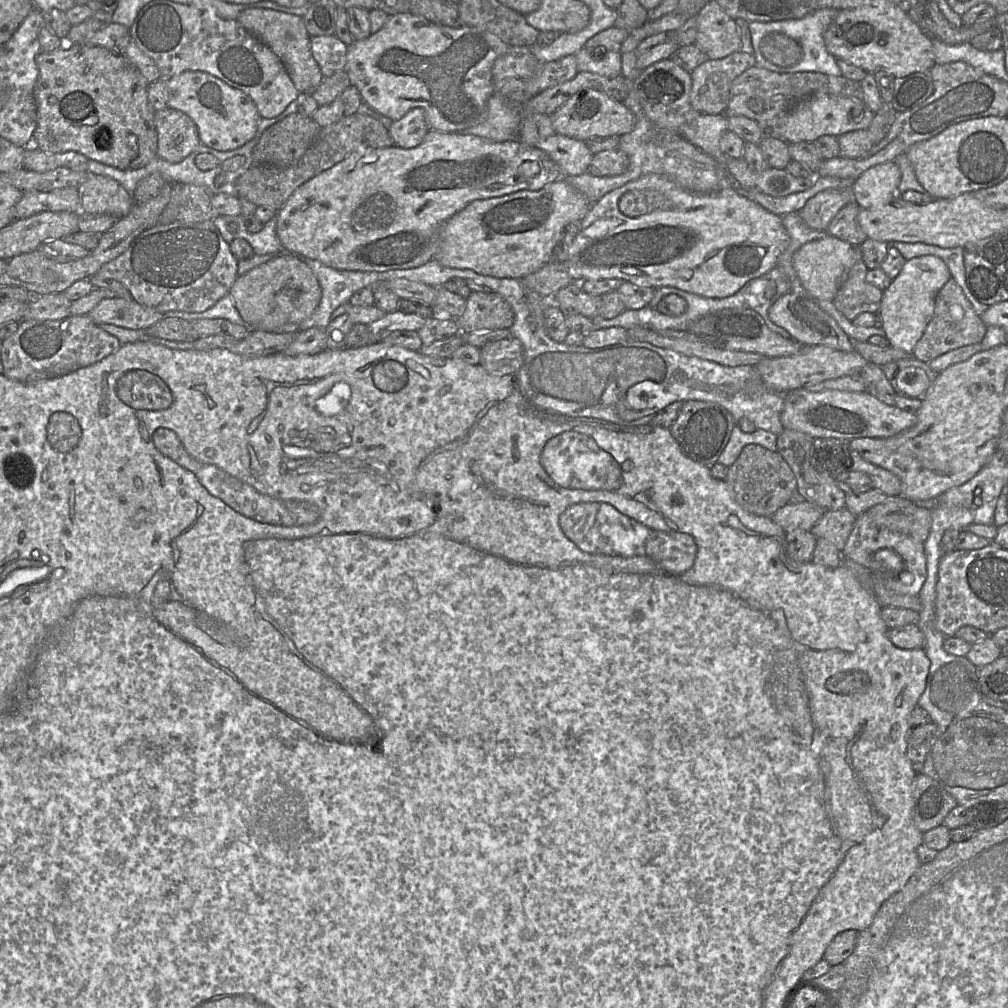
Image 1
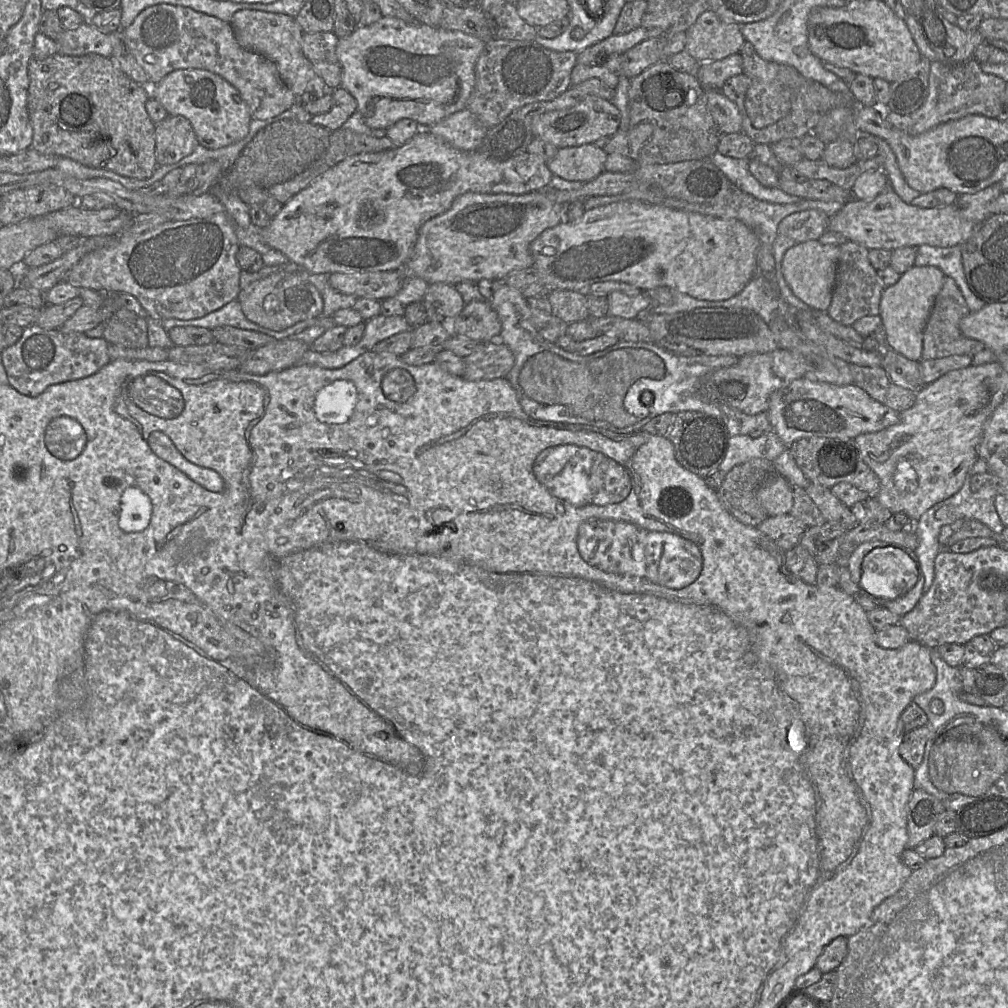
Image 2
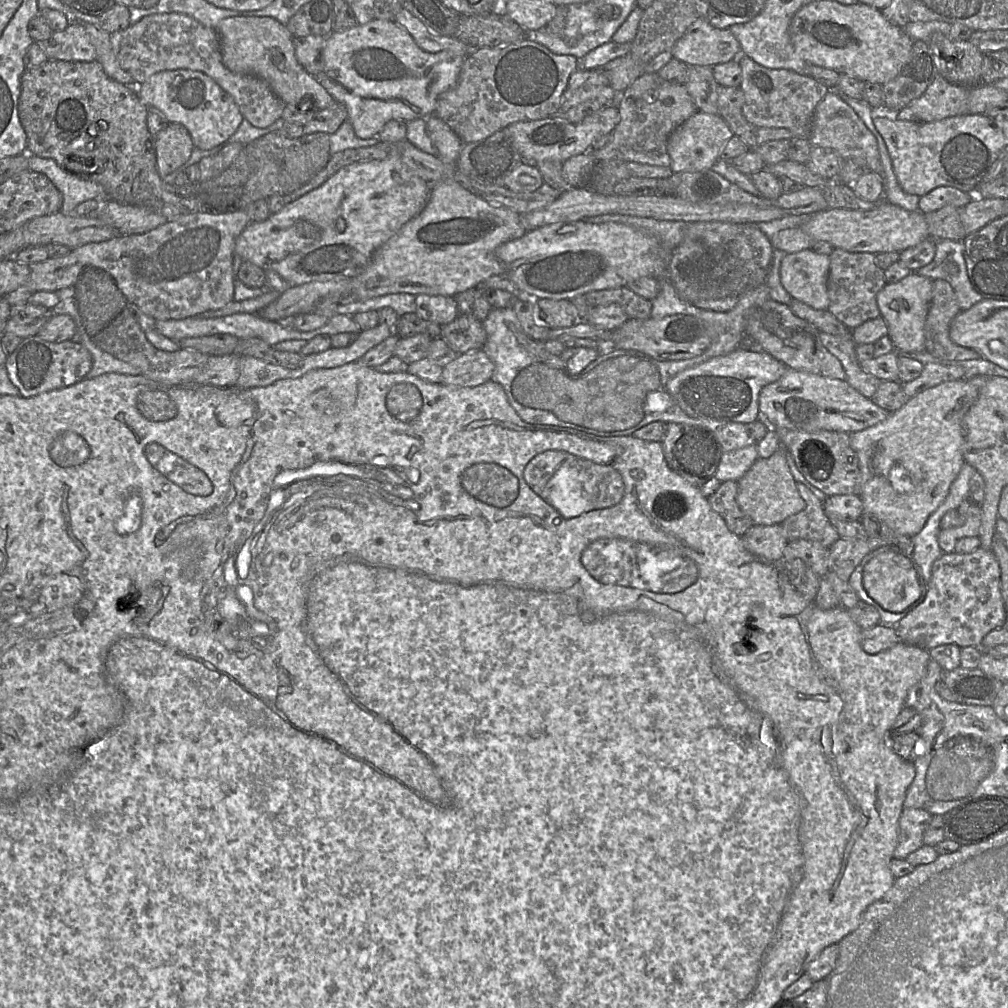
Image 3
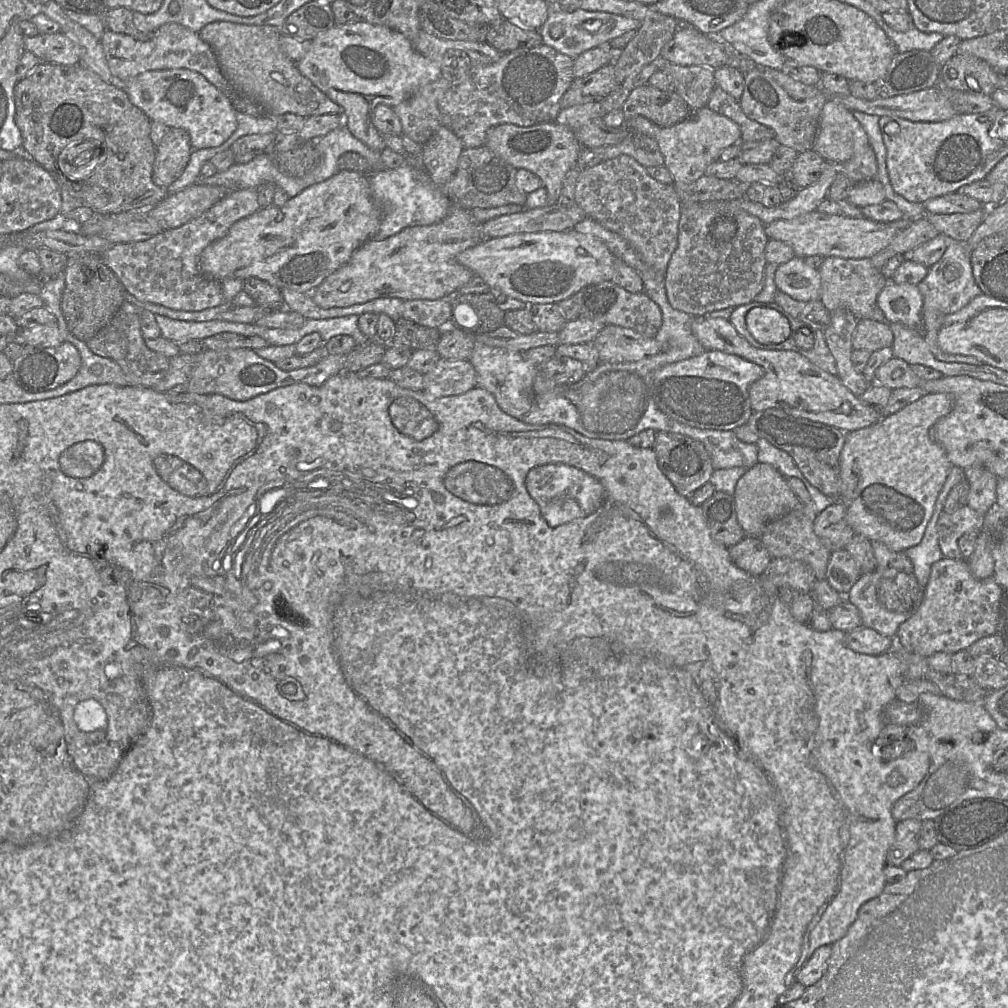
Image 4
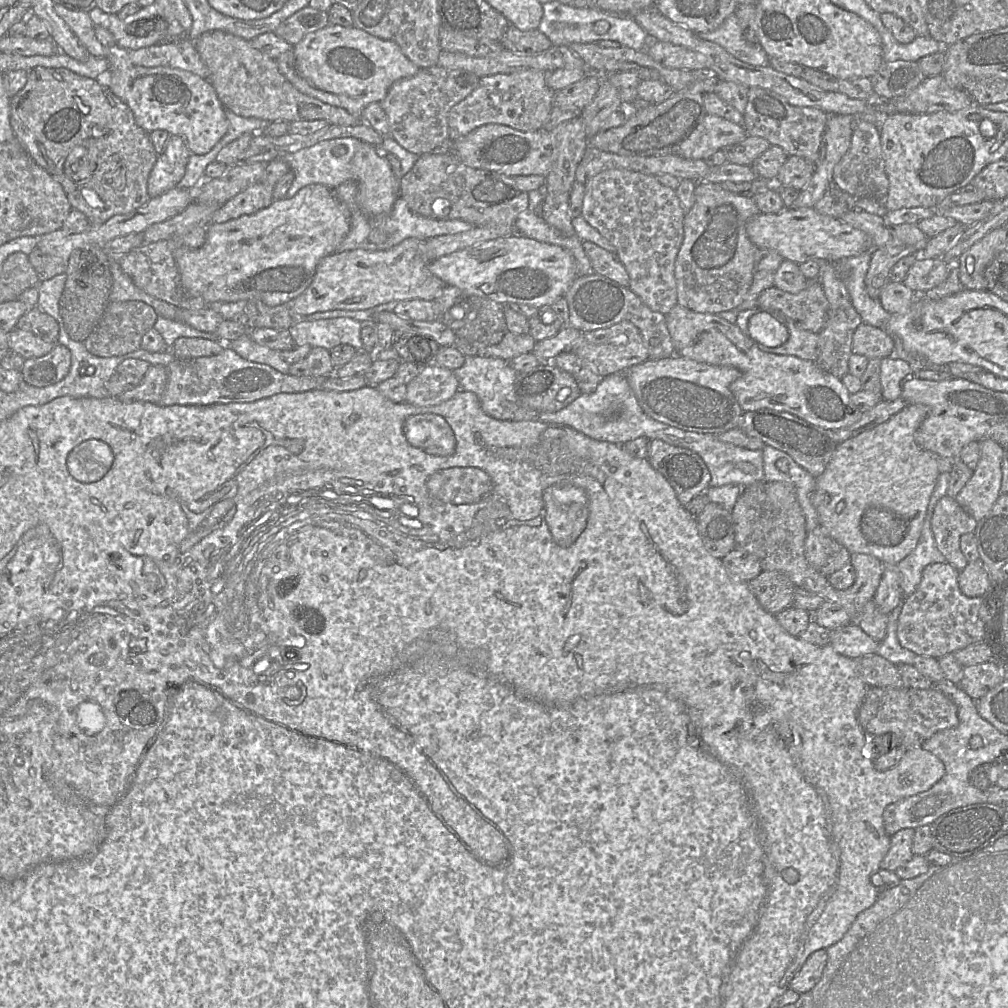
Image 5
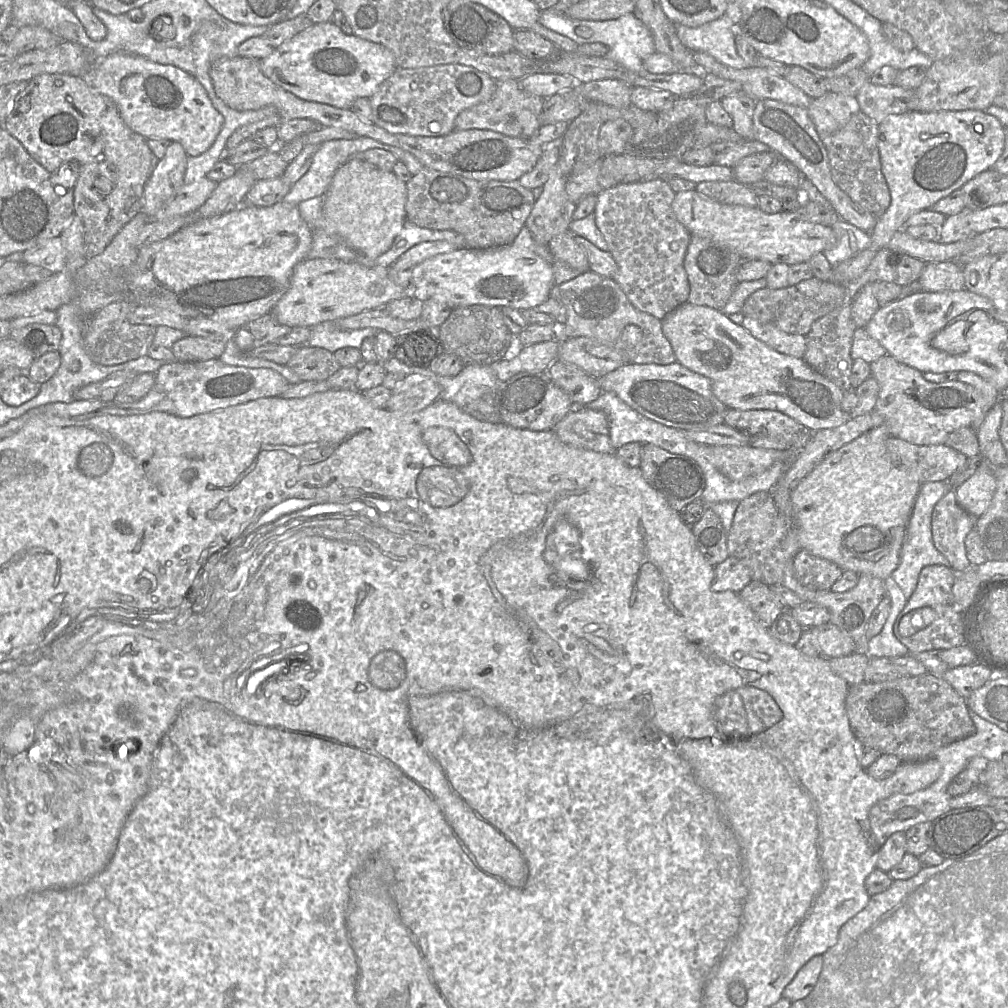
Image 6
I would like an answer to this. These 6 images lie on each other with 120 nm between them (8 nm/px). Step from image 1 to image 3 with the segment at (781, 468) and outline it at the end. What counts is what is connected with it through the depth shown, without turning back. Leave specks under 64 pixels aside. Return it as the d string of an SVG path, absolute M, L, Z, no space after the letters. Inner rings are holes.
M738 481L722 482L720 487L707 499L713 511L725 521L727 528L742 537L753 525L752 519L746 515L737 502Z

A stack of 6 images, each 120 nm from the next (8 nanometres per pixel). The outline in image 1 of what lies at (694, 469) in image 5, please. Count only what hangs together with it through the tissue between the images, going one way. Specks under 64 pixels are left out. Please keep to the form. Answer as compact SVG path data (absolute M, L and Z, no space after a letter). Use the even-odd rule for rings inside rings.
M689 400L684 403L669 429L687 457L711 468L727 445L735 425L731 413L721 405L710 401Z

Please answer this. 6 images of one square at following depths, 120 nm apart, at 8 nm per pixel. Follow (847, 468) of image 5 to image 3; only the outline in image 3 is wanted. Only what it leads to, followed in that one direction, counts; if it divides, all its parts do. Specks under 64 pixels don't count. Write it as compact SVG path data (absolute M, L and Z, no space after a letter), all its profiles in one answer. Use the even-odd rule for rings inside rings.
M973 376L973 377L968 377L968 378L963 378L963 379L960 379L960 380L943 382L943 383L941 383L941 384L935 386L935 387L924 390L924 391L920 392L919 394L913 396L900 409L896 410L895 412L890 413L889 416L884 421L882 421L882 422L880 422L880 423L878 423L874 426L871 426L869 428L866 428L864 430L861 430L859 432L848 433L849 439L850 439L850 445L851 445L852 449L855 451L855 453L857 454L858 459L859 459L859 468L860 468L861 475L862 475L862 491L861 491L861 494L860 494L860 498L861 498L862 503L863 503L863 512L864 513L866 513L868 515L875 516L879 520L880 523L884 523L890 529L895 531L896 533L901 534L901 535L905 535L905 536L908 536L908 537L915 536L916 534L918 534L923 529L923 527L924 527L925 523L927 522L927 519L929 518L929 516L939 507L940 504L942 504L942 502L947 497L951 484L956 479L956 477L958 476L958 474L960 472L961 467L965 463L965 460L964 460L964 457L963 457L963 452L962 452L963 443L964 443L963 418L964 418L965 414L968 412L968 410L971 408L971 406L978 399L980 387L984 384L984 381L985 381L984 377L998 377L998 376Z

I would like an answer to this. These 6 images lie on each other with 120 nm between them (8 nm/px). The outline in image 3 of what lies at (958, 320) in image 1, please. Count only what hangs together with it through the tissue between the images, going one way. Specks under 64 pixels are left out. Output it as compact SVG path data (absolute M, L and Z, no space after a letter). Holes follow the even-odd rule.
M935 280L933 282L932 300L925 323L926 351L932 356L943 360L976 360L982 358L976 350L959 346L950 339L950 324L960 312L957 296L951 285L945 280Z

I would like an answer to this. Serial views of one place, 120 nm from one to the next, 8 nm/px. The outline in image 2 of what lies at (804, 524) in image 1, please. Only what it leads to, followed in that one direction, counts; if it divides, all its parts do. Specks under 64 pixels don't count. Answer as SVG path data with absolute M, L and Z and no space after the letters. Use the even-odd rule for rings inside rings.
M789 513L769 516L756 528L772 539L784 552L796 546L807 529L800 520Z

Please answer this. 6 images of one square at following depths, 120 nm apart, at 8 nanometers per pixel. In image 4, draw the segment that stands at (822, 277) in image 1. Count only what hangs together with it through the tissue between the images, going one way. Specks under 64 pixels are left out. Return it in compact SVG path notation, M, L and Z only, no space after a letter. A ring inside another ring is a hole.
M794 256L780 264L775 272L775 284L795 300L807 302L820 299L819 270L807 265L802 257Z

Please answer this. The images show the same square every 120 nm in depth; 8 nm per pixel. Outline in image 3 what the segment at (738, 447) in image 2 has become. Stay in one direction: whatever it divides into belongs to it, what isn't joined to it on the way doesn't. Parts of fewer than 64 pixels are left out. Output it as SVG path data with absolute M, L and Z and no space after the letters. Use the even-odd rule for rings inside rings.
M757 443L741 449L724 452L714 476L721 482L739 481L758 458Z

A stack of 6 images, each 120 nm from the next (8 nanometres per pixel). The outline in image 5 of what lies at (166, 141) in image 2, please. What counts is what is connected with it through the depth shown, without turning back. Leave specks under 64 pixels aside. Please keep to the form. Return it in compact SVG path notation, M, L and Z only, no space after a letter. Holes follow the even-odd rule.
M170 136L163 151L158 154L149 175L150 198L160 196L178 185L186 172L191 154L186 140L182 136Z

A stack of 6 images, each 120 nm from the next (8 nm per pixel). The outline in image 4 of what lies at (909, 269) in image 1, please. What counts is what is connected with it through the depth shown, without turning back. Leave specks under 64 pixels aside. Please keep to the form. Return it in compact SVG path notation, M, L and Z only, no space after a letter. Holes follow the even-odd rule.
M888 282L877 297L877 306L887 323L922 327L923 296L916 285Z

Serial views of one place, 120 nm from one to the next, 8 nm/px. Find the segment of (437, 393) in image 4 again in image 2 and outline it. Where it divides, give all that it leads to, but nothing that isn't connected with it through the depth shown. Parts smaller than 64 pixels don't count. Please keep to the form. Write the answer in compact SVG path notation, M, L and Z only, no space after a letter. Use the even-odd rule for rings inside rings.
M499 340L481 344L463 359L465 369L462 377L469 381L504 378L515 362L512 351Z

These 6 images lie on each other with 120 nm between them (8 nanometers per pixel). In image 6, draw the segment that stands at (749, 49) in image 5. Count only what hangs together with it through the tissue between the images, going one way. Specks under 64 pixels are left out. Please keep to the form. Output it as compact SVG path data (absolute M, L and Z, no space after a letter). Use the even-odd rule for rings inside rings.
M725 14L699 27L676 25L676 32L681 43L692 52L705 52L735 69L747 67L736 50L735 27Z

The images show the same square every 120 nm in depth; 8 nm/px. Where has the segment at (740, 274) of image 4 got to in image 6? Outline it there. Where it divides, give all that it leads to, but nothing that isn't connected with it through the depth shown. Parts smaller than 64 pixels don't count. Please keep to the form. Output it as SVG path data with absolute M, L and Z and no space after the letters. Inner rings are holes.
M735 180L704 181L696 184L695 191L722 204L757 207L758 196L750 185ZM691 235L684 258L684 268L690 286L688 302L721 310L739 283L736 278L736 268L740 259L739 254L724 245L708 238Z

